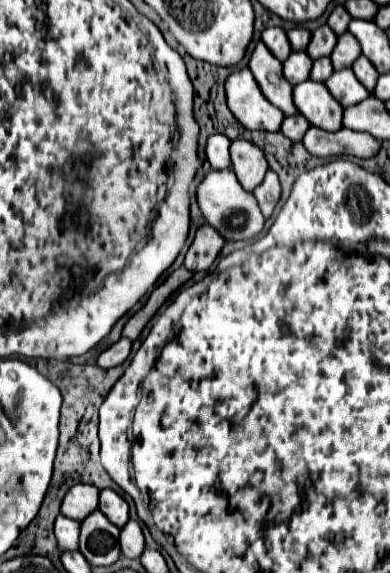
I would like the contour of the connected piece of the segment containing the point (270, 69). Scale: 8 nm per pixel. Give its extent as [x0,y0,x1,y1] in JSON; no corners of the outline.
[249,41,299,115]

